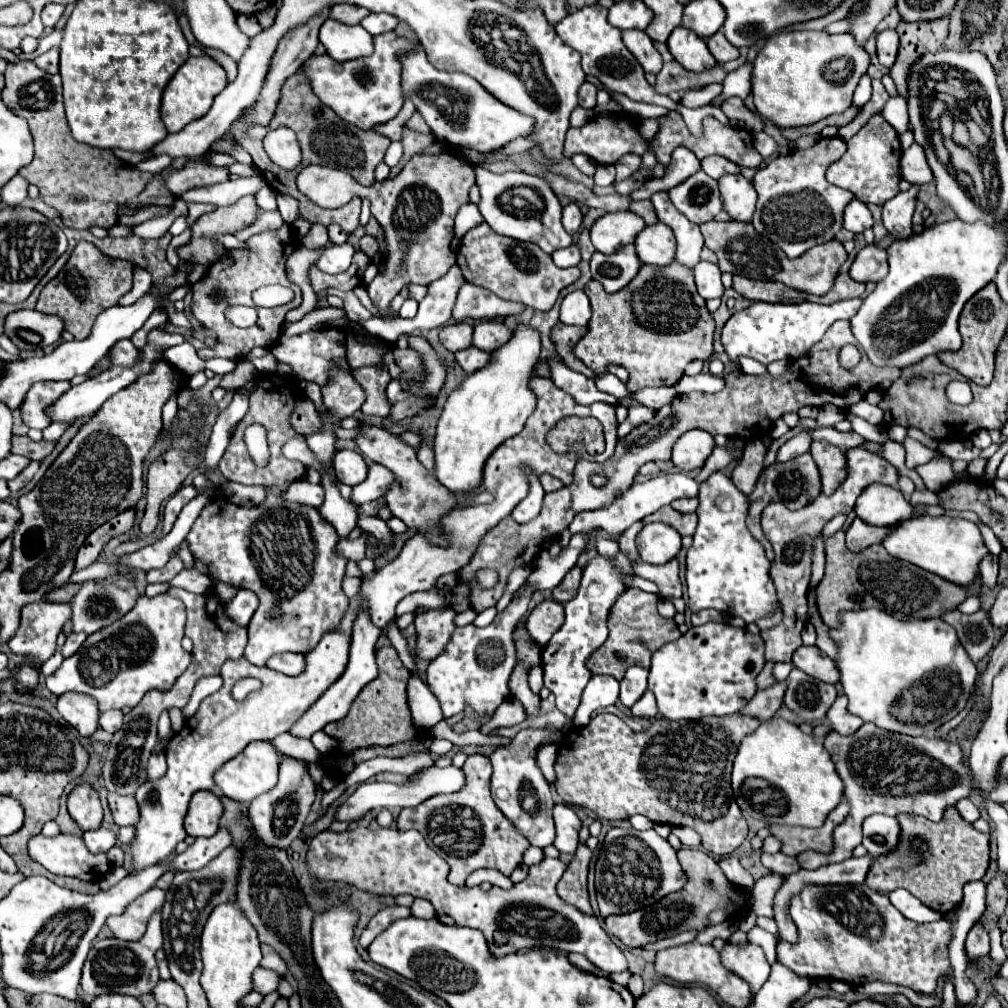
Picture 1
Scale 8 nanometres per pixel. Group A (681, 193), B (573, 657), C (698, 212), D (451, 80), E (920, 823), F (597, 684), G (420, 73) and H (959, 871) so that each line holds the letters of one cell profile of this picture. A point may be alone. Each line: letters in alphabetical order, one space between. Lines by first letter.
A C
B
D G
E H
F

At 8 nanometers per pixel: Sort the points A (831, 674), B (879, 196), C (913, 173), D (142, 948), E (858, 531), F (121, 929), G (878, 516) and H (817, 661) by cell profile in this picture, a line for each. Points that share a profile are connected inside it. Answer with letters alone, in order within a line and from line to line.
A H
B
C
D
E
F
G

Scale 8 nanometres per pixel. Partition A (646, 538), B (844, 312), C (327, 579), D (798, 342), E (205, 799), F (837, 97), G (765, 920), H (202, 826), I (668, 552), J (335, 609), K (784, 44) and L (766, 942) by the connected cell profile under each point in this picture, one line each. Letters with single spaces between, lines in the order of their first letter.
A I
B D
C J
E H
F K
G
L

